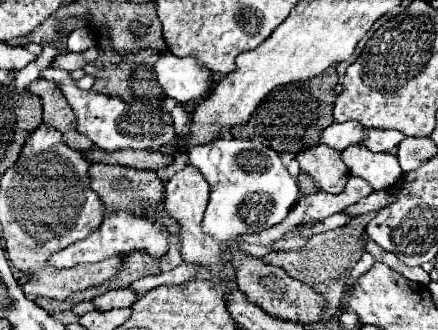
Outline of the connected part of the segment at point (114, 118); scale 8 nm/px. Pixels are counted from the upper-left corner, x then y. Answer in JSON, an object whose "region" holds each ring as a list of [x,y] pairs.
{"region":[[[46,67],[40,71],[40,77],[56,83],[68,103],[74,107],[74,113],[78,117],[78,131],[94,141],[96,147],[104,151],[118,151],[118,149],[160,149],[168,143],[174,143],[176,133],[172,125],[170,111],[164,111],[164,107],[148,107],[144,103],[124,103],[118,97],[110,97],[98,91],[82,91],[76,87],[74,79],[64,69]]]}

